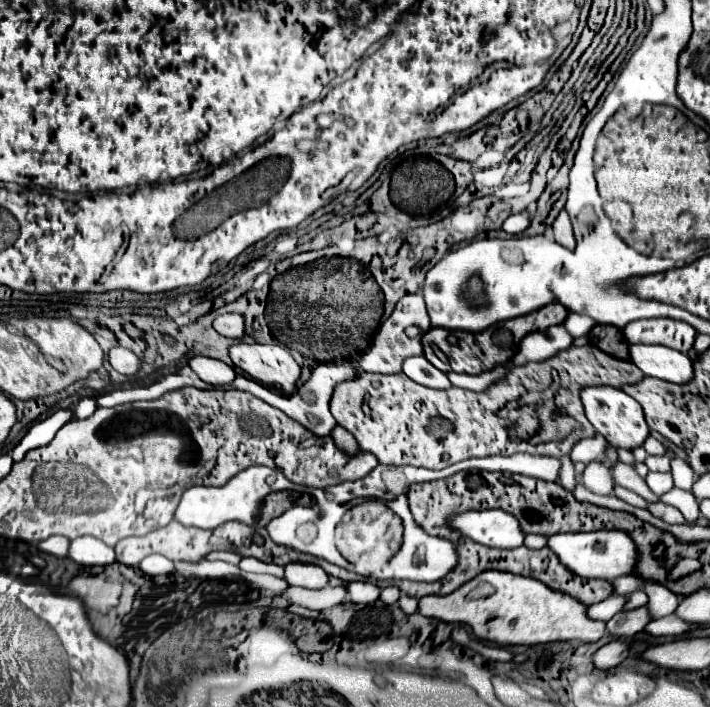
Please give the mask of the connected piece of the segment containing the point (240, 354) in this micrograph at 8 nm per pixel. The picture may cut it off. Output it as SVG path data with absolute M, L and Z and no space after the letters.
M235 343L229 347L229 357L235 367L243 369L255 381L265 383L271 389L277 385L283 395L291 395L295 391L301 371L289 349L279 345Z

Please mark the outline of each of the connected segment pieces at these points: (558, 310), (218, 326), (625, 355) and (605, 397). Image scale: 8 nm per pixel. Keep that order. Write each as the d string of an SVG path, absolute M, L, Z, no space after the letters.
M561 303L545 305L533 313L527 313L523 317L509 319L505 323L499 323L495 327L489 327L481 333L467 333L467 331L449 331L441 327L433 327L427 331L427 337L423 337L423 349L425 357L443 373L455 371L455 373L469 373L479 375L485 371L491 371L497 365L505 365L513 359L513 355L519 349L521 339L531 331L543 331L551 325L561 325L569 315L569 309L565 309Z
M227 313L227 315L219 315L213 321L213 327L217 333L221 333L223 337L231 337L231 339L241 339L245 337L245 319L239 313Z
M597 325L589 337L605 353L611 353L613 357L619 357L619 359L629 359L629 343L619 327Z
M607 385L585 387L585 389L581 389L581 401L585 407L587 419L591 421L595 431L607 439L609 445L613 445L617 449L633 451L635 447L641 447L645 443L645 439L649 437L649 429L643 419L641 405L633 397L629 397L623 389L607 387Z

